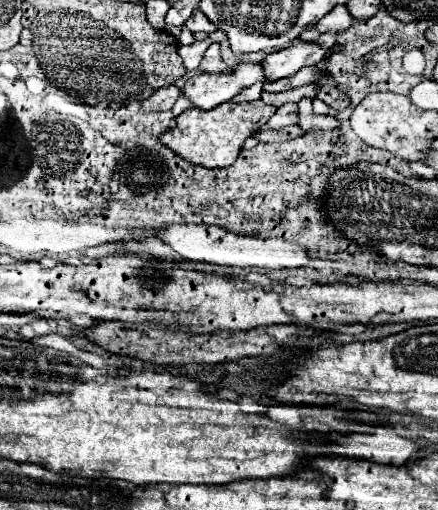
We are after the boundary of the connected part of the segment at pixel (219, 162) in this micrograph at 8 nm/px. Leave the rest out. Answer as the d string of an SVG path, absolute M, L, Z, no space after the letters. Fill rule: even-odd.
M262 100L242 102L242 104L226 102L206 112L198 108L188 108L176 118L176 128L168 130L160 140L188 162L206 168L226 168L238 158L238 152L242 150L246 138L254 136L254 132L258 132L274 112L276 108L264 104Z

